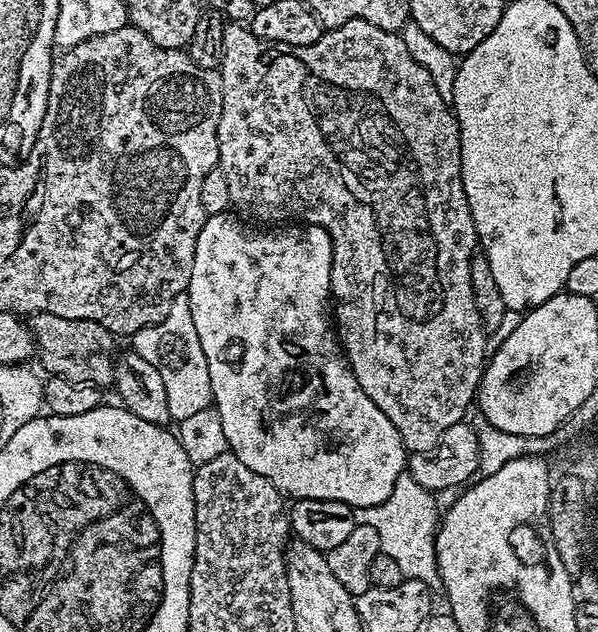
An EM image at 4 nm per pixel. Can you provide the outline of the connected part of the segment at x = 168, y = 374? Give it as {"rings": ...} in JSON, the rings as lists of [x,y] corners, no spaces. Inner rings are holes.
{"rings":[[[189,294],[176,297],[176,301],[172,301],[172,309],[168,309],[168,317],[164,317],[164,321],[136,332],[132,336],[132,350],[144,357],[148,365],[156,365],[160,381],[164,381],[171,420],[192,416],[198,410],[211,406],[214,398],[212,381],[204,349],[200,349],[200,337],[196,337],[196,321],[192,321]]]}

